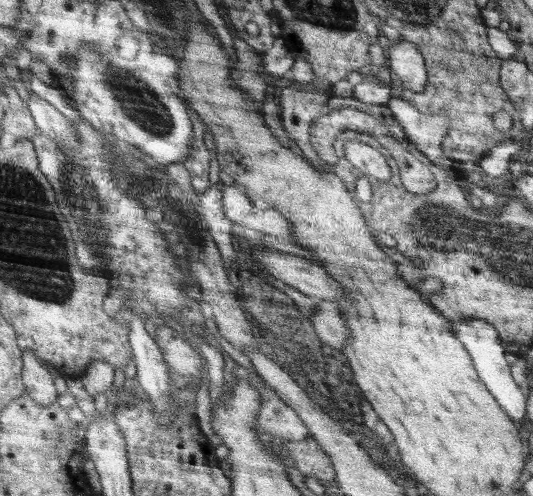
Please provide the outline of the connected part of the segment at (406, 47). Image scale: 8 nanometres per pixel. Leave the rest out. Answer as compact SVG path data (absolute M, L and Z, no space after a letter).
M401 37L395 45L389 46L388 65L402 81L406 90L422 93L428 85L427 65L416 45Z

